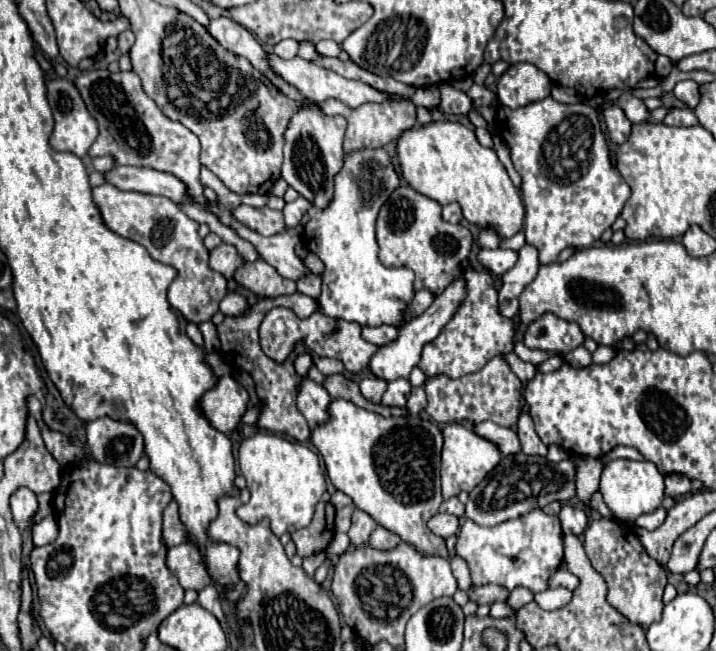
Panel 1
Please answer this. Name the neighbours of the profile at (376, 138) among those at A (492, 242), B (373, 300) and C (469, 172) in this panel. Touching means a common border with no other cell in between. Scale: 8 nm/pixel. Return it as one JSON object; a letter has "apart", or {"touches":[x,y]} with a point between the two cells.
{"A":"apart","B":{"touches":[365,147]},"C":{"touches":[405,131]}}

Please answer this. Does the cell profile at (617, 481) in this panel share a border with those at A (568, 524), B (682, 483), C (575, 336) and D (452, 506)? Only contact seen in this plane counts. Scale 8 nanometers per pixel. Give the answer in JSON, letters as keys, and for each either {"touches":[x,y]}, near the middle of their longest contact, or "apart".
{"A":"apart","B":{"touches":[664,485]},"C":"apart","D":"apart"}

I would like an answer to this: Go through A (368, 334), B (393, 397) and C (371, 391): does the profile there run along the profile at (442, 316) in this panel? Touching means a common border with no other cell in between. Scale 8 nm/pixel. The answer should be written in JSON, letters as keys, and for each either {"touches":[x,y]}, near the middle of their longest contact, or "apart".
{"A":{"touches":[391,340]},"B":{"touches":[397,378]},"C":{"touches":[378,377]}}

